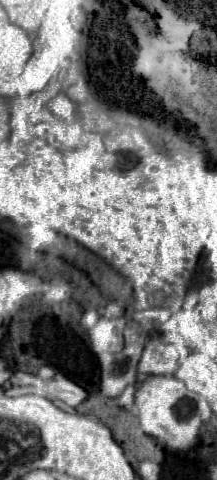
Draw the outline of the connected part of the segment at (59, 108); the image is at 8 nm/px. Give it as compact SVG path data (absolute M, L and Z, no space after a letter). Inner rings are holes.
M55 95L55 97L49 101L49 109L51 109L59 119L65 119L65 121L73 121L73 119L75 119L75 105L73 105L65 95Z

